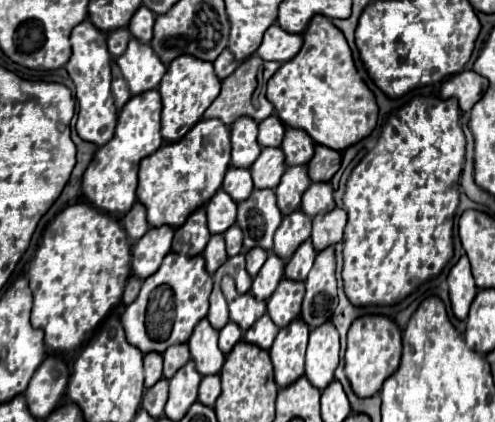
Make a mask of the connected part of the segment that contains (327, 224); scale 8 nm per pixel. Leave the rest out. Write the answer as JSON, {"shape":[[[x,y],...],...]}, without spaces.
{"shape":[[[332,209],[328,213],[320,213],[312,219],[312,243],[316,251],[322,251],[330,245],[336,245],[342,239],[342,231],[346,225],[346,211]]]}

